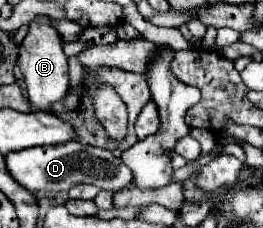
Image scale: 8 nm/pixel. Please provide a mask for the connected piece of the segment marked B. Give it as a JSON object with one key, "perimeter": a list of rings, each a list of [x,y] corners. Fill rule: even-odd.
{"perimeter":[[[46,17],[32,21],[26,37],[20,43],[20,69],[26,83],[26,97],[32,107],[50,111],[50,107],[56,101],[62,101],[64,93],[68,93],[68,59],[62,53],[60,33],[50,27]]]}

